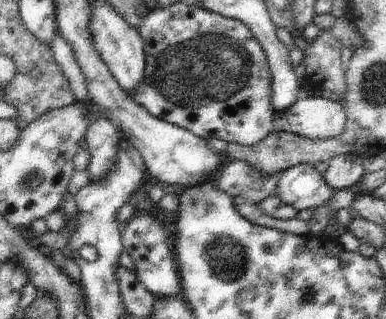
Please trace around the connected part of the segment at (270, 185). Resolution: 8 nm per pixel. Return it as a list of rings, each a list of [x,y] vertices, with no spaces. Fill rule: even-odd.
[[[232,161],[230,165],[224,165],[218,171],[218,177],[214,179],[214,185],[224,191],[232,199],[240,199],[250,205],[262,203],[266,197],[276,195],[276,183],[280,173],[272,177],[262,177],[254,167],[250,167],[244,161]]]

